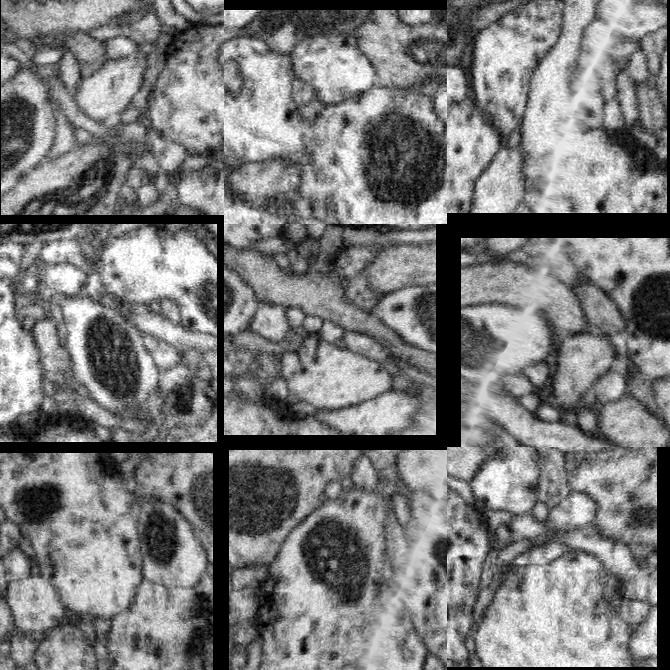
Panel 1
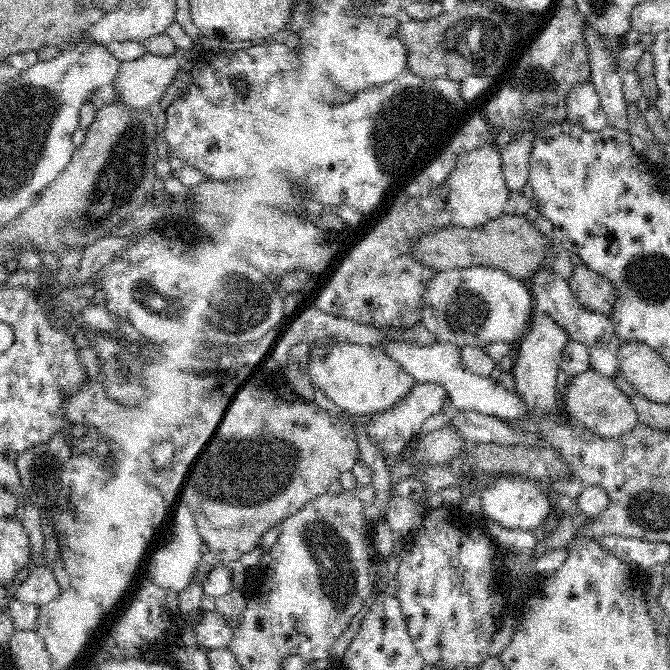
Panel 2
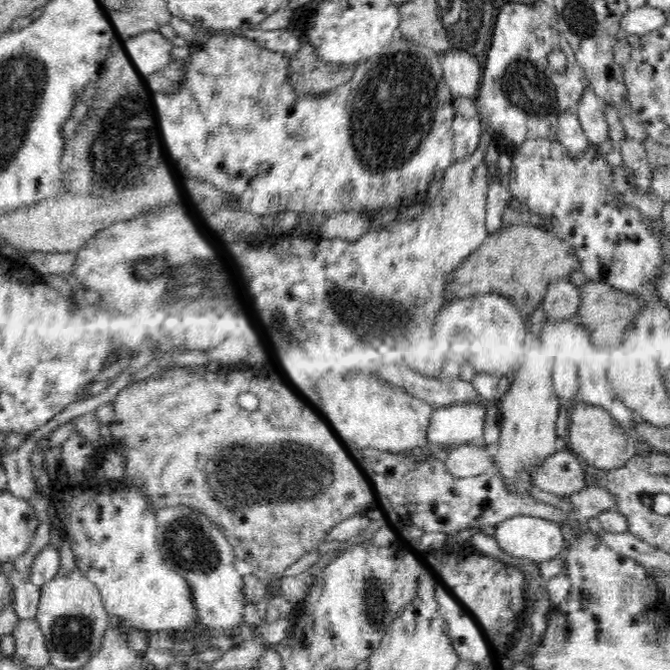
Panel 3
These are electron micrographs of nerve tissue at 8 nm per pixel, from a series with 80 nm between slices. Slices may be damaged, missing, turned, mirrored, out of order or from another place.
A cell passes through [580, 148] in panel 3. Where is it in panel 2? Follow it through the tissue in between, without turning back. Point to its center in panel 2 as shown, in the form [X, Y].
[584, 109]

